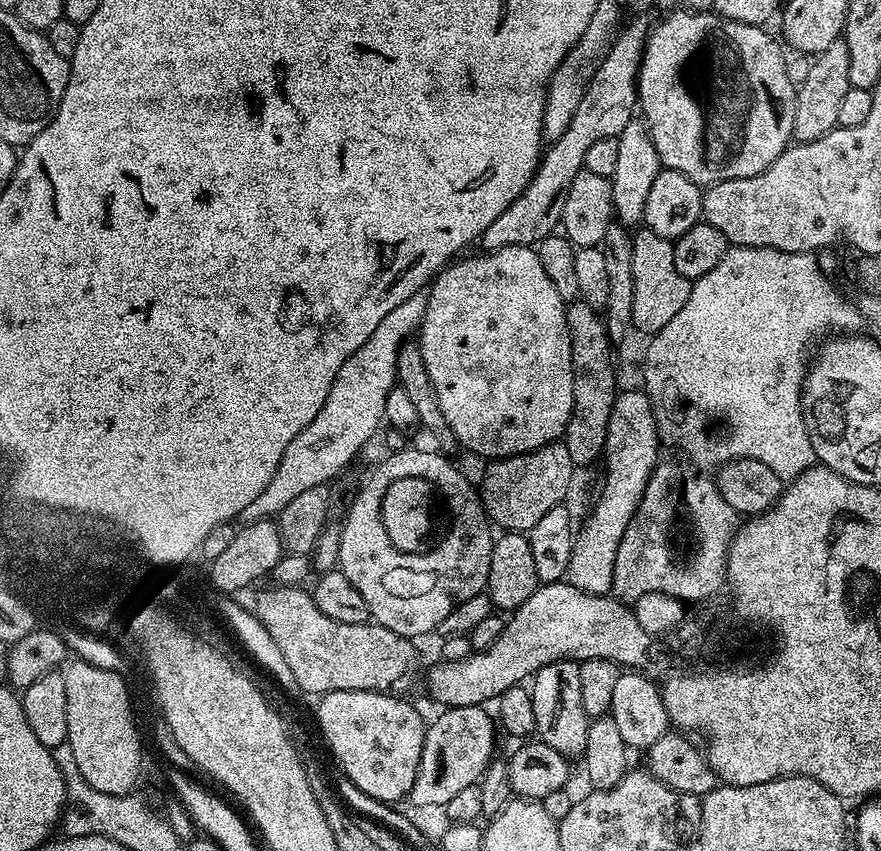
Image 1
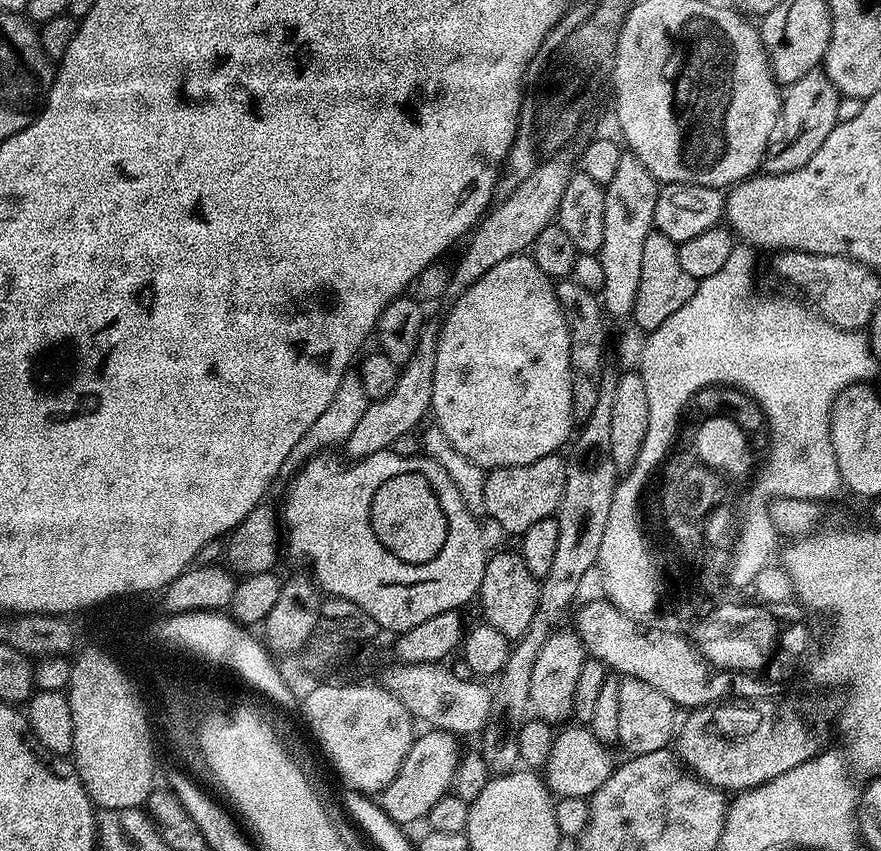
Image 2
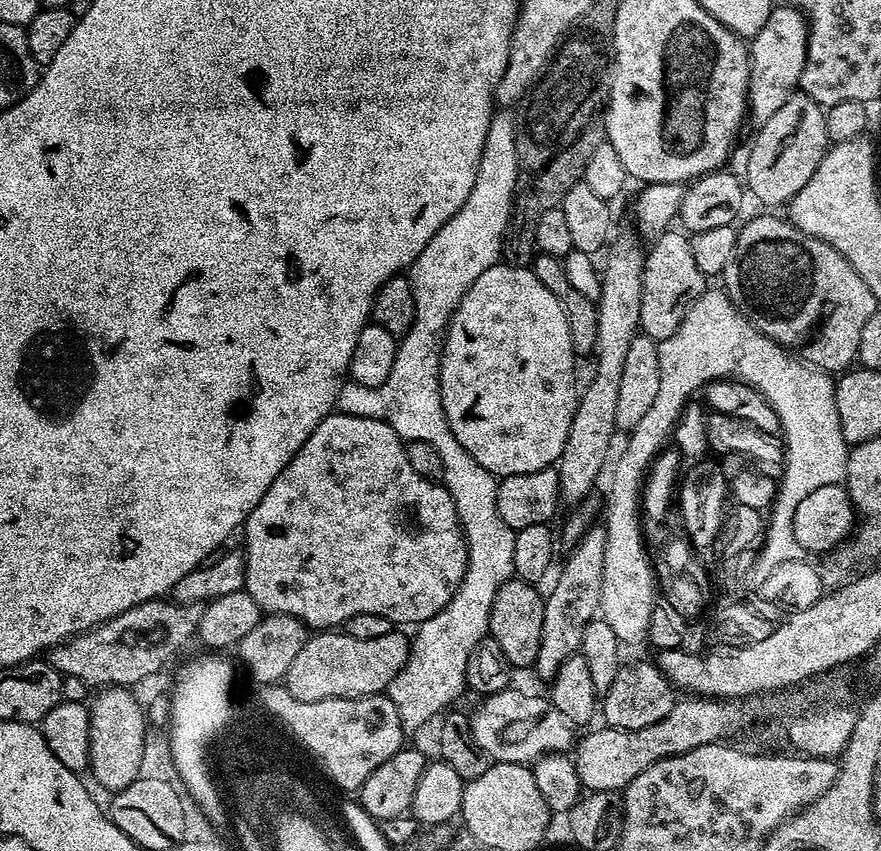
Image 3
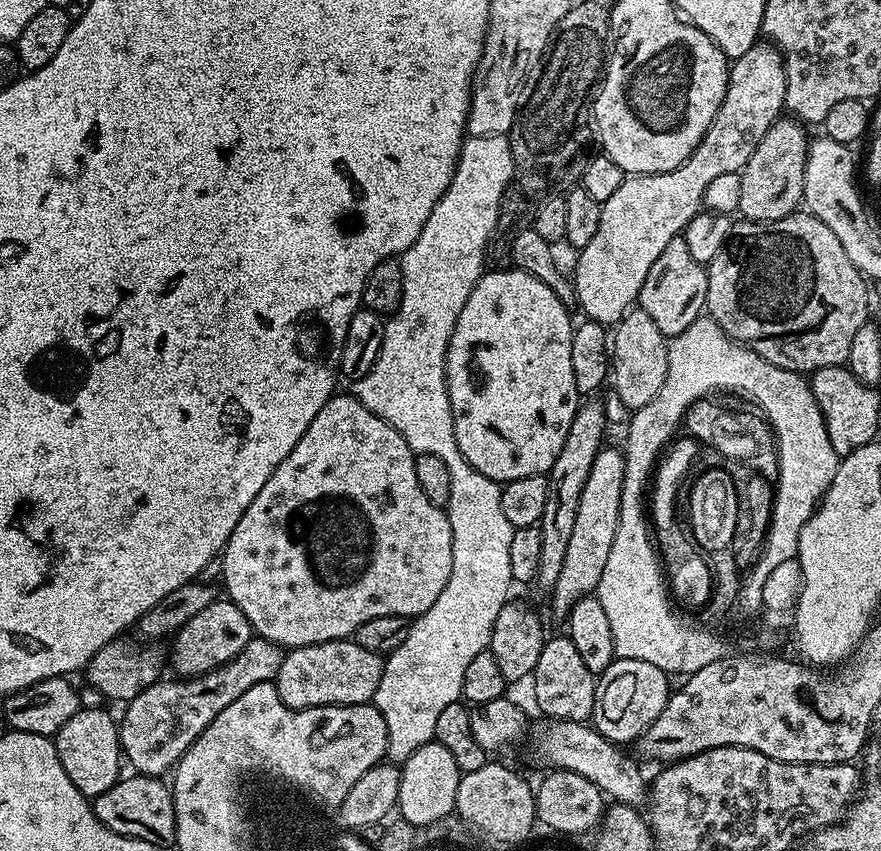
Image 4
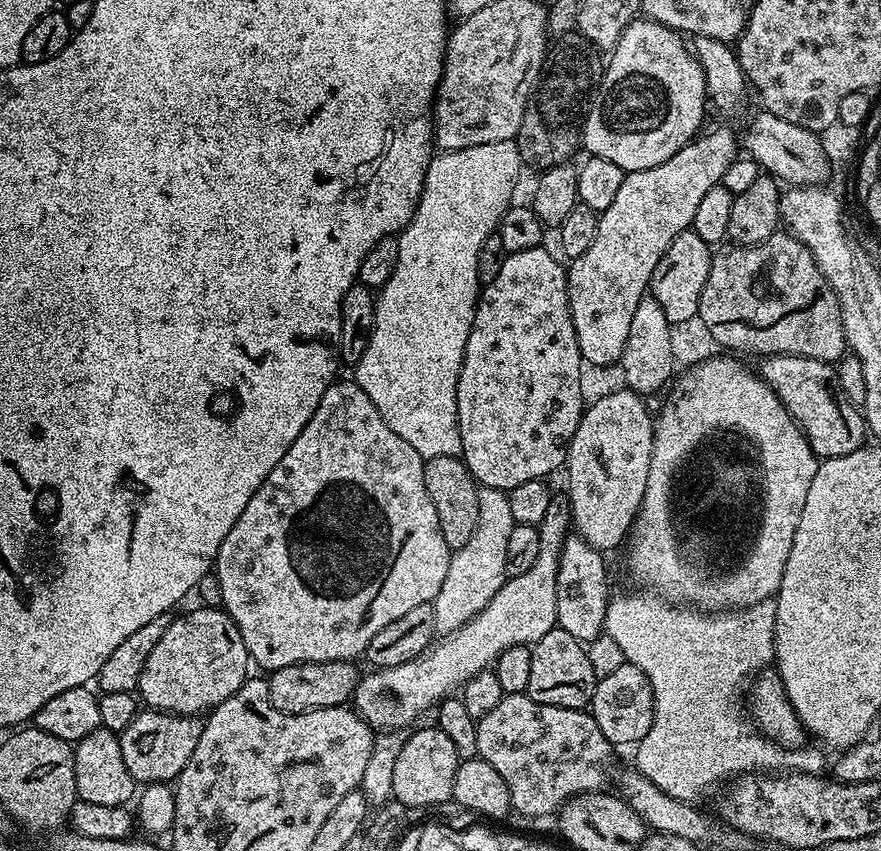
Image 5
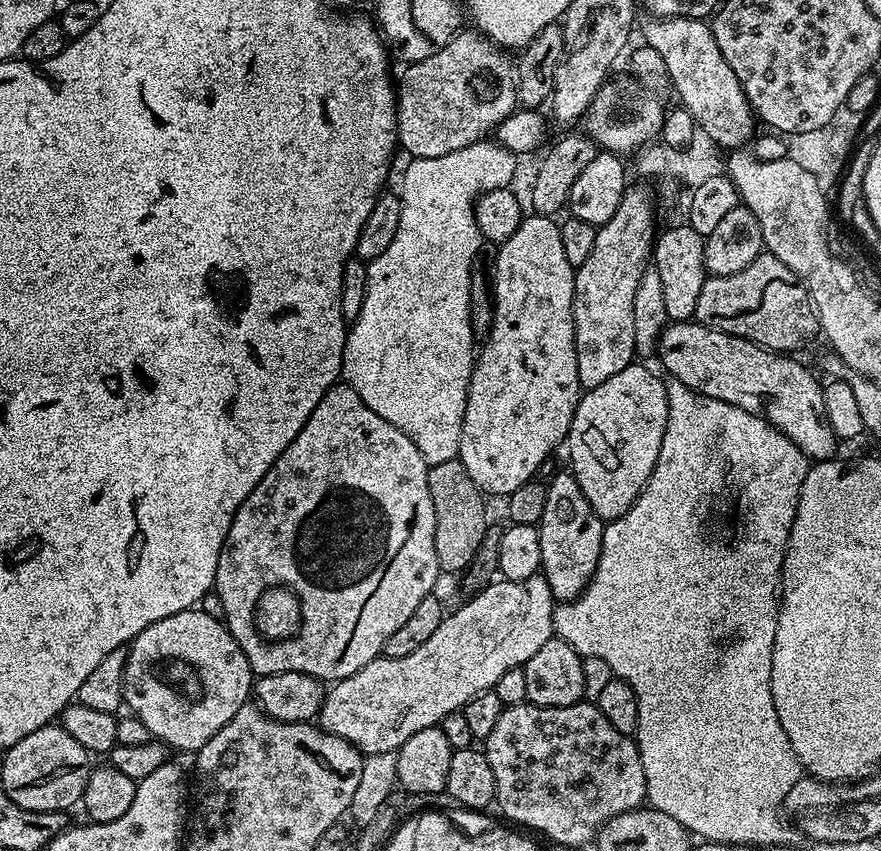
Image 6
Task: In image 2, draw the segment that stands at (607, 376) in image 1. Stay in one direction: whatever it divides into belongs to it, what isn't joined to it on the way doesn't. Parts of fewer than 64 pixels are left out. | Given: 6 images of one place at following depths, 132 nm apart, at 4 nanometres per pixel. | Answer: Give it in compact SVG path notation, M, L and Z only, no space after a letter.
M560 278L555 281L558 306L564 311L564 317L570 330L570 366L572 367L572 414L577 421L587 421L598 399L599 382L606 369L604 362L604 343L608 332L604 329L606 313L601 297L586 290L574 278Z

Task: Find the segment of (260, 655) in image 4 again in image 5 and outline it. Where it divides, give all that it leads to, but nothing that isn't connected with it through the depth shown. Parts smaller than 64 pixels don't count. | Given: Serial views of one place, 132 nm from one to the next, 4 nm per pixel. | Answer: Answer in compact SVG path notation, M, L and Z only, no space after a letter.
M149 708L139 711L126 730L119 733L122 758L132 780L142 786L175 781L190 760L203 729L203 721L199 717L174 715Z

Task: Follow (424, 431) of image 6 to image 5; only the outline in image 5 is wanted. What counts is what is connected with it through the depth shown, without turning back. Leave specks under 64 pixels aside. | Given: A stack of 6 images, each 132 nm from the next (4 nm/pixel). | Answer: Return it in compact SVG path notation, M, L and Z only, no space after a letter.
M515 140L486 142L482 146L470 146L466 150L441 151L433 155L424 175L424 189L420 195L420 201L416 203L416 212L398 236L398 262L394 266L394 274L390 274L388 281L378 290L374 330L370 334L370 342L366 342L366 351L354 365L354 372L356 372L354 379L359 388L366 390L366 398L370 398L374 406L378 406L378 414L382 414L386 426L390 426L390 430L394 430L398 438L410 442L410 446L414 446L414 450L418 450L418 454L425 460L439 456L460 456L462 453L462 434L458 422L458 374L462 370L466 338L470 338L470 326L474 322L476 301L482 291L478 274L478 250L482 250L482 242L486 242L486 238L499 229L502 214L513 203L512 195L515 194L516 183L520 180L520 168L522 169L520 148Z

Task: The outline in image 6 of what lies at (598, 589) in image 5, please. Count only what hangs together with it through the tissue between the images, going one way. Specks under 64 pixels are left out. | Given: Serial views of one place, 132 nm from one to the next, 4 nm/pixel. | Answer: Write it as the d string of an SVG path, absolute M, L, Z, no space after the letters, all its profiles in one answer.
M571 471L558 473L553 480L547 481L547 485L546 507L538 525L542 542L540 572L550 586L553 601L571 602L581 596L592 581L602 554L605 521L590 506Z

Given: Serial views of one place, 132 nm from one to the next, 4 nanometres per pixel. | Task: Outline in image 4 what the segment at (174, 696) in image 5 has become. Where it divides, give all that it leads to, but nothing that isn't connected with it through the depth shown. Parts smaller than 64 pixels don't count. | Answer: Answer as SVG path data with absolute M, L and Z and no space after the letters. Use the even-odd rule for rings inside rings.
M217 598L206 610L198 610L186 626L182 626L175 633L172 644L172 656L170 652L170 668L177 677L199 677L205 672L214 671L224 664L234 660L243 647L252 640L254 633L251 622L234 606L227 598ZM176 640L176 641L175 641Z

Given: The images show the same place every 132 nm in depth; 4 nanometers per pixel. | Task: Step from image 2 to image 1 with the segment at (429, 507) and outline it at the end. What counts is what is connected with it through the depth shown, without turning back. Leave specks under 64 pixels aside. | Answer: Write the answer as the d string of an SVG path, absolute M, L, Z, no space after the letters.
M424 478L424 484L418 480L404 480L390 488L386 496L386 504L376 504L374 510L378 510L378 524L376 532L384 542L390 542L392 550L404 556L416 556L418 558L418 546L424 542L424 538L432 538L434 534L454 534L454 532L430 532L432 524L456 524L456 514L450 506L444 490L430 478Z

